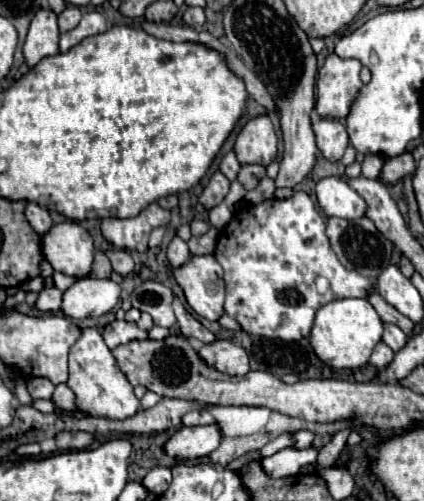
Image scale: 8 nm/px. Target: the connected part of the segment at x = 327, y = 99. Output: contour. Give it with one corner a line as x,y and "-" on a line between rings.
331,53
317,77
317,103
319,117
345,119
353,101
357,99
363,83
359,79
361,63
357,59
343,59

